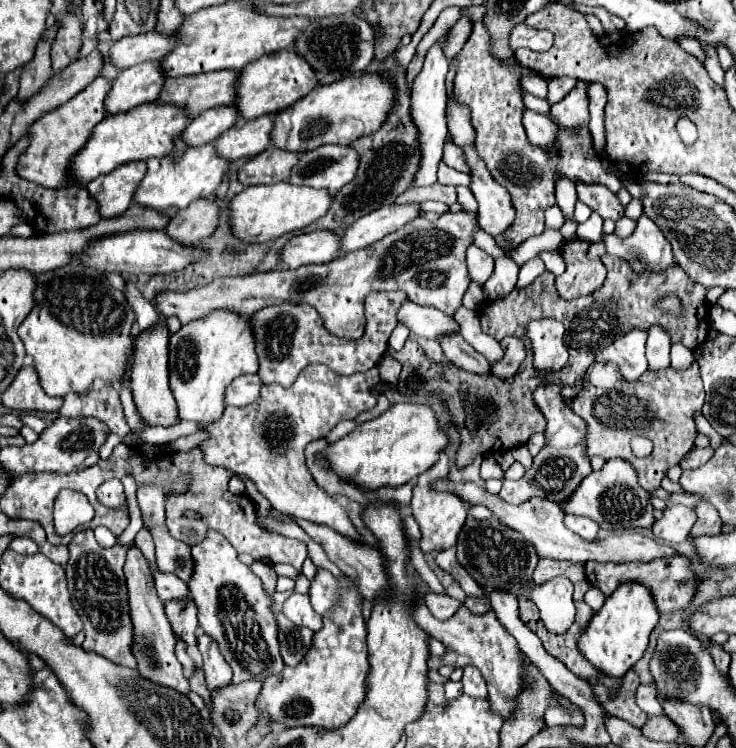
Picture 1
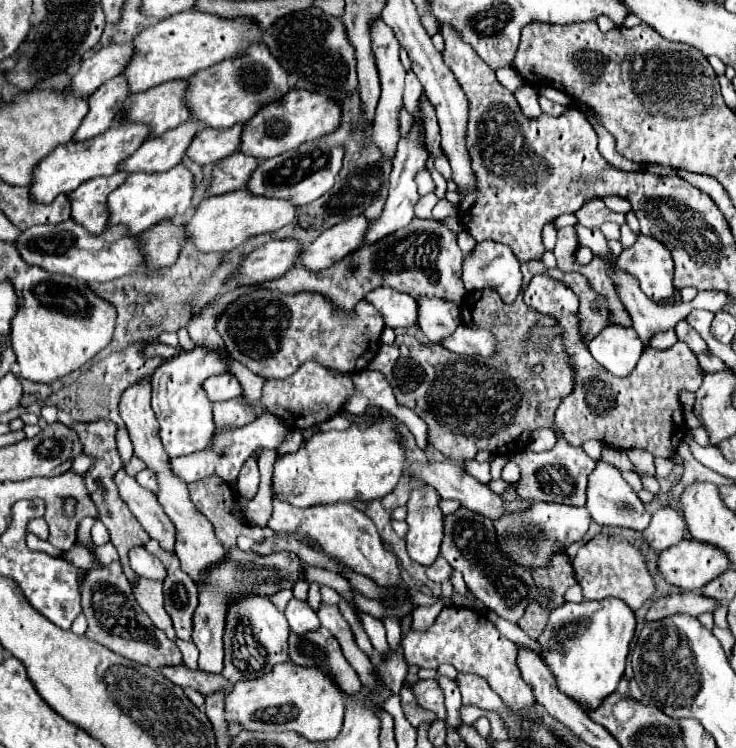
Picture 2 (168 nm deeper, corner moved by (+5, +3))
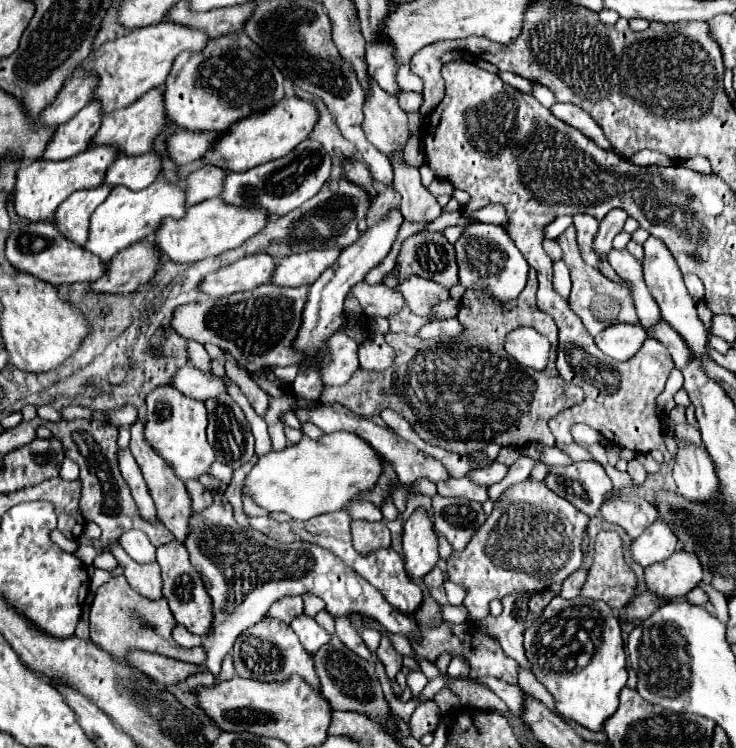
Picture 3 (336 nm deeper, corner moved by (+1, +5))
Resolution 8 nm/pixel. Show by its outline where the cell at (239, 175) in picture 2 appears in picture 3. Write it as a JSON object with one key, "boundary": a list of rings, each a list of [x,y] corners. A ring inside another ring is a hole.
{"boundary":[[[203,166],[195,170],[193,174],[189,174],[183,182],[185,184],[185,206],[199,204],[203,200],[219,196],[219,188],[221,188],[225,174],[227,172],[215,166]]]}

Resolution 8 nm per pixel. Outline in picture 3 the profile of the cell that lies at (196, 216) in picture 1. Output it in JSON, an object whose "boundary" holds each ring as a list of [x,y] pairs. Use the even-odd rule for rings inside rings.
{"boundary":[[[143,240],[125,248],[119,256],[113,256],[107,264],[107,272],[99,280],[91,282],[91,292],[131,294],[139,286],[147,284],[159,266],[159,256],[155,256],[155,252],[151,252],[151,244]]]}

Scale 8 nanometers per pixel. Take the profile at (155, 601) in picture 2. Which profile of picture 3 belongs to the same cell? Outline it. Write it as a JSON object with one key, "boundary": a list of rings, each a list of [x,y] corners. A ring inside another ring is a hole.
{"boundary":[[[119,544],[112,545],[110,551],[119,560],[119,566],[125,568],[125,578],[133,590],[137,590],[139,594],[143,594],[151,600],[157,600],[163,596],[161,594],[161,572],[159,572],[157,562],[139,564],[135,560],[131,560]]]}

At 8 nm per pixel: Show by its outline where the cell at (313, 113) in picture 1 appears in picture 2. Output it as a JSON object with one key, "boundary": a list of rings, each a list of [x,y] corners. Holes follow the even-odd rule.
{"boundary":[[[289,90],[287,96],[283,96],[279,102],[273,102],[271,106],[263,106],[251,122],[243,124],[243,136],[241,136],[241,152],[255,156],[259,160],[267,160],[273,156],[279,156],[287,150],[295,150],[307,140],[319,140],[331,132],[335,132],[341,126],[343,116],[343,104],[311,90]]]}

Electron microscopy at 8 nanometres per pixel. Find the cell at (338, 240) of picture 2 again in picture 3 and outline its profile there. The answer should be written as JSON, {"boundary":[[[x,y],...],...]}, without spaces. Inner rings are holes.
{"boundary":[[[311,250],[303,254],[293,254],[283,258],[271,276],[271,284],[295,288],[311,286],[325,268],[329,268],[339,258],[339,250]]]}

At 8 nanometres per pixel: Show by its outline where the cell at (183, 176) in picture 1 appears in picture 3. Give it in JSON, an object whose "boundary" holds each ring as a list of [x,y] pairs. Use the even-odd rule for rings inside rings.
{"boundary":[[[157,178],[151,186],[139,192],[127,192],[127,188],[115,188],[105,198],[105,202],[101,202],[97,210],[91,214],[89,238],[83,248],[105,264],[117,252],[129,248],[135,242],[149,238],[151,232],[155,232],[155,224],[159,224],[159,220],[163,220],[165,216],[179,218],[183,216],[183,212],[185,212],[183,188],[179,188],[179,184],[167,182],[165,178]]]}

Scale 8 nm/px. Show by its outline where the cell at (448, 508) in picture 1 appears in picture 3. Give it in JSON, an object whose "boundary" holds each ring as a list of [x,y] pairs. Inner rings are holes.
{"boundary":[[[423,510],[415,512],[403,528],[403,560],[409,578],[421,580],[439,560],[437,536],[433,532],[431,516]]]}

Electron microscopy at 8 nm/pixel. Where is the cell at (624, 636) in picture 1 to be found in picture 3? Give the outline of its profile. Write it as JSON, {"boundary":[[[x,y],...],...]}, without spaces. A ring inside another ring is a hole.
{"boundary":[[[555,596],[555,600],[545,606],[543,614],[535,616],[525,628],[525,656],[531,662],[535,678],[553,696],[555,710],[561,718],[591,732],[603,730],[605,720],[615,714],[619,692],[627,682],[621,622],[607,604],[583,596],[573,600]],[[571,652],[579,652],[573,654],[579,662],[573,672]]]}

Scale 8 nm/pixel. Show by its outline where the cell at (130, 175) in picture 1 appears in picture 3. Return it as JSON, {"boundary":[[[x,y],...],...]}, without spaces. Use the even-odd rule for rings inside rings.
{"boundary":[[[93,188],[91,192],[75,192],[71,200],[65,200],[55,212],[55,228],[73,244],[83,246],[87,242],[87,220],[91,212],[109,196],[111,188]]]}

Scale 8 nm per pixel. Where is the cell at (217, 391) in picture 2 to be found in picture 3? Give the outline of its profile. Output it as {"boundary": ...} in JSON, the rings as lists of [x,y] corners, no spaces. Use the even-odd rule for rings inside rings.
{"boundary":[[[185,364],[181,366],[173,378],[171,378],[171,386],[177,388],[181,394],[195,398],[195,400],[207,400],[207,398],[215,398],[221,392],[225,392],[225,384],[221,378],[213,376],[213,374],[203,374],[199,372],[195,366]]]}

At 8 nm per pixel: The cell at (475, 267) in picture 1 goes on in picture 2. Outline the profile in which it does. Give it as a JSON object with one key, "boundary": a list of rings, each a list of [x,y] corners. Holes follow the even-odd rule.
{"boundary":[[[461,232],[461,234],[459,234],[459,248],[461,248],[461,252],[463,252],[465,256],[471,256],[471,252],[475,250],[475,246],[477,246],[477,242],[475,242],[467,232]]]}

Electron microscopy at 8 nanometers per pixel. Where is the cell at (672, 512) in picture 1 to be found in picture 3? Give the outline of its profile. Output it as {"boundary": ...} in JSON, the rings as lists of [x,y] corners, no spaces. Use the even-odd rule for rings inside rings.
{"boundary":[[[657,520],[651,528],[647,528],[637,540],[631,544],[631,558],[647,568],[651,564],[667,560],[675,552],[677,540],[675,534],[663,524],[663,520]]]}

